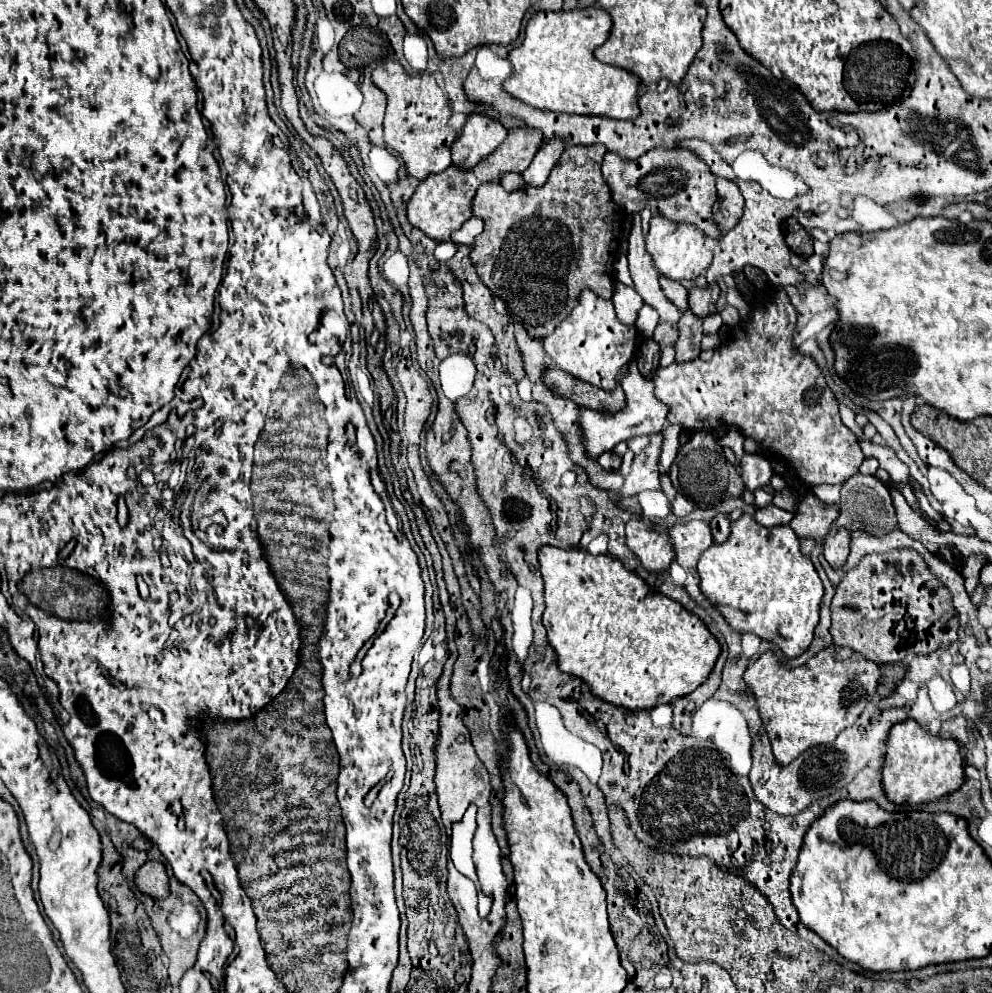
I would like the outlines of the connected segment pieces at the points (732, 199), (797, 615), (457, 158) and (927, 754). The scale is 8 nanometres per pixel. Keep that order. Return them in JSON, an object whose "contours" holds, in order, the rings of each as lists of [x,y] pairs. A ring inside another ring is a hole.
{"contours":[[[[715,178],[717,184],[717,202],[713,204],[713,220],[723,234],[727,234],[741,218],[743,214],[743,196],[737,188],[737,184],[725,180],[725,178]]],[[[749,514],[741,516],[731,524],[731,534],[725,544],[713,544],[699,560],[699,576],[701,576],[701,592],[705,598],[719,610],[719,614],[727,620],[727,624],[745,634],[751,632],[783,650],[783,654],[793,660],[801,656],[811,640],[813,630],[819,622],[819,604],[823,598],[823,584],[807,556],[799,550],[799,540],[791,526],[775,526],[766,528],[757,523]]],[[[483,114],[469,116],[461,136],[451,146],[453,166],[459,170],[475,168],[505,140],[505,136],[507,130],[499,122],[493,122]]],[[[905,720],[889,730],[887,752],[881,770],[881,788],[887,800],[899,806],[909,804],[913,808],[935,802],[947,794],[953,794],[953,790],[959,790],[961,782],[965,782],[961,762],[963,758],[955,740],[933,736],[915,720]]]]}

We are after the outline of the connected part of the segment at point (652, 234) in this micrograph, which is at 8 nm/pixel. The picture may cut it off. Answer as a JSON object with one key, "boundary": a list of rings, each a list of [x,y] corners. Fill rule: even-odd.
{"boundary":[[[661,216],[651,218],[651,228],[645,236],[645,248],[651,254],[657,270],[663,276],[677,280],[677,282],[683,282],[683,280],[693,282],[697,276],[707,272],[707,268],[713,260],[713,254],[705,244],[705,234],[699,228],[695,228],[693,224],[677,224],[677,222],[665,220]]]}

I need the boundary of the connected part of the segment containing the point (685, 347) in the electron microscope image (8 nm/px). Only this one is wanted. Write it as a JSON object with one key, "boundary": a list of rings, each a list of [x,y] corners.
{"boundary":[[[687,310],[681,316],[677,330],[679,330],[679,340],[675,344],[675,362],[683,364],[695,360],[701,352],[701,338],[703,338],[701,322],[697,322],[697,318],[693,318],[693,312]]]}

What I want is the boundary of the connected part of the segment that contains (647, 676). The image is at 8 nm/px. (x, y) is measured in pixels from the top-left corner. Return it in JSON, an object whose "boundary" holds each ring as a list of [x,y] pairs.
{"boundary":[[[543,546],[539,550],[539,570],[541,570],[543,582],[545,582],[545,614],[543,614],[543,626],[547,628],[549,644],[557,652],[557,666],[559,666],[561,672],[581,678],[589,686],[591,694],[595,694],[597,698],[601,698],[601,700],[605,700],[609,704],[615,704],[615,706],[629,708],[629,710],[651,710],[651,708],[655,708],[659,704],[669,704],[675,698],[681,698],[685,694],[691,694],[709,676],[709,670],[713,668],[713,664],[715,664],[721,648],[719,648],[717,640],[713,638],[713,634],[707,630],[707,626],[695,614],[687,612],[681,604],[677,604],[671,598],[667,598],[667,596],[659,594],[657,590],[653,590],[649,584],[645,584],[643,578],[639,578],[637,574],[625,570],[623,564],[617,558],[613,558],[609,554],[597,554],[595,556],[595,554],[587,552],[587,550],[577,550],[577,548],[565,550],[565,548],[555,548],[555,546]]]}

